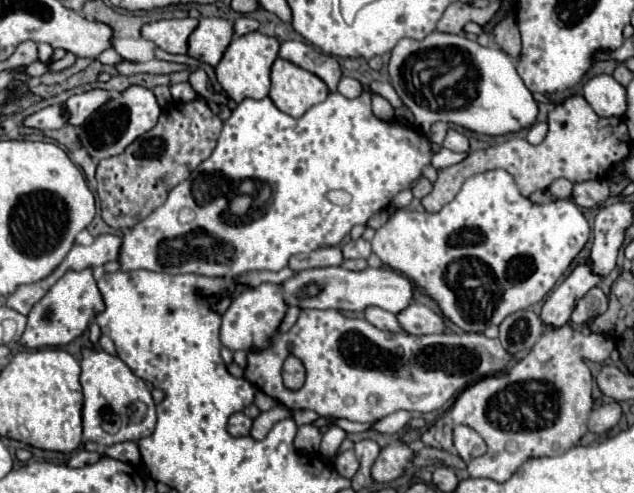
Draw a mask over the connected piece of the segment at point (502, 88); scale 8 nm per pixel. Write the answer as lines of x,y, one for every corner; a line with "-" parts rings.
433,31
423,41
401,39
391,51
387,67
395,93
401,97
403,105
407,105
415,115
415,127
421,129
421,133
427,133
433,123
445,121
485,135
507,135
537,121
537,103
531,91
525,87
523,79
517,75
515,61
501,49
481,47
477,41
471,41
465,35

